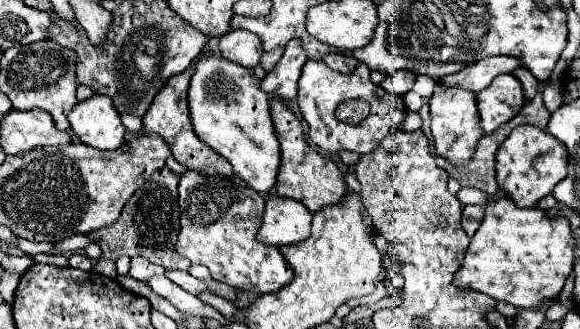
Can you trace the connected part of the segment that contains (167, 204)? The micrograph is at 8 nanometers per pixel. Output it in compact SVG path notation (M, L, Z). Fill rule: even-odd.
M168 167L158 169L158 173L152 173L152 177L146 181L146 185L142 185L142 189L138 189L138 193L134 193L134 197L130 197L130 201L126 201L126 205L122 207L122 213L114 225L88 233L86 237L90 237L90 241L94 241L102 249L102 255L98 257L92 271L114 279L116 277L114 261L122 255L144 257L156 265L162 265L164 269L190 269L192 263L188 259L182 259L174 251L174 243L176 243L178 231L180 231L180 211L178 211L178 189L176 187L178 187L178 175Z

